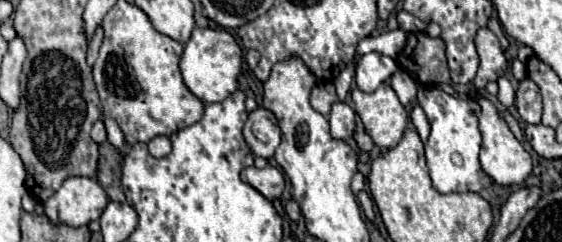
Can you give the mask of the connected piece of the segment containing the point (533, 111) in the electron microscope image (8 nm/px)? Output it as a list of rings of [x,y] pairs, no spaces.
[[[527,78],[519,84],[515,104],[517,104],[519,116],[527,124],[541,124],[541,94],[533,80]]]

